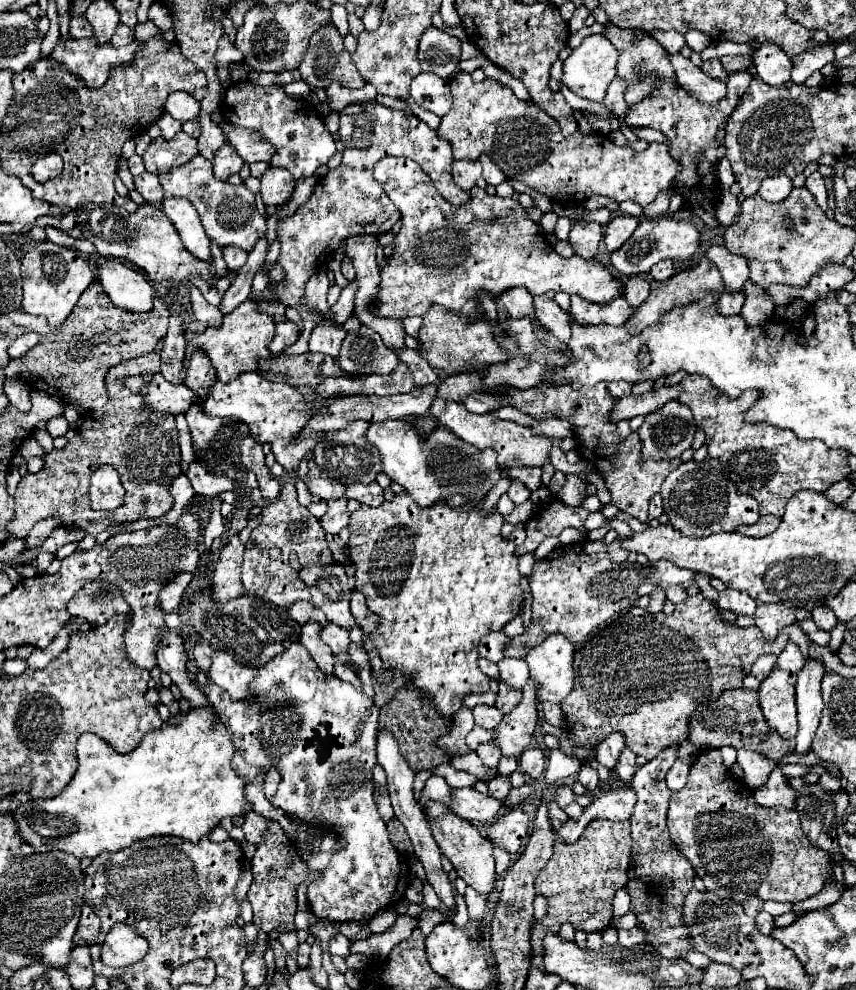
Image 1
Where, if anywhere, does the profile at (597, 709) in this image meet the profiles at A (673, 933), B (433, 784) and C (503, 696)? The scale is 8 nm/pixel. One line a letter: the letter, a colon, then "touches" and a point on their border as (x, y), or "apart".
A: touches (662, 751)
B: apart
C: apart

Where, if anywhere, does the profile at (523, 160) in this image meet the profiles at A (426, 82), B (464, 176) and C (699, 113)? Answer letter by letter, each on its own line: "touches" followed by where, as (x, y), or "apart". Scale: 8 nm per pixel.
A: touches (452, 98)
B: touches (466, 158)
C: touches (674, 160)

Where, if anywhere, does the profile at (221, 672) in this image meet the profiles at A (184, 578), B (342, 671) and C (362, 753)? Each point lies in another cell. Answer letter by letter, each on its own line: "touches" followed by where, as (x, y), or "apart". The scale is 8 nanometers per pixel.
A: apart
B: apart
C: touches (221, 689)

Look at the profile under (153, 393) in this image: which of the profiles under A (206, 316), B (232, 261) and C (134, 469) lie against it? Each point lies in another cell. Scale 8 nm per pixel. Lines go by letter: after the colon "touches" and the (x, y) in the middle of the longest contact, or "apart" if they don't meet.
A: apart
B: apart
C: touches (141, 393)

